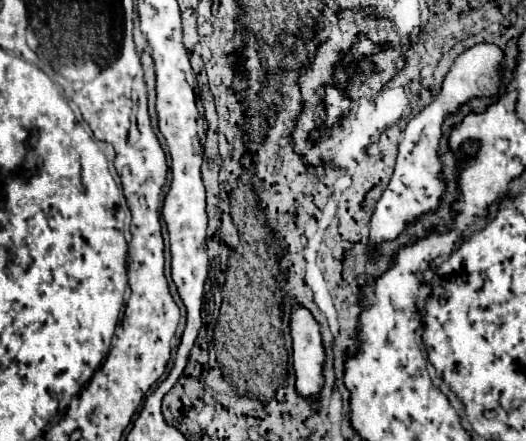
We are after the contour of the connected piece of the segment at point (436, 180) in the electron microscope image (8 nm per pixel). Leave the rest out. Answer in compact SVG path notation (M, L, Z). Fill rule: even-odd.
M479 43L469 47L455 59L453 67L445 75L439 95L417 117L409 121L403 133L403 141L399 143L399 157L393 179L371 217L369 245L375 247L387 241L395 241L409 223L417 221L421 215L437 211L437 207L441 205L441 195L445 191L445 181L441 177L441 159L437 155L443 119L457 113L467 101L475 97L495 95L501 83L501 61L503 51L493 43Z

